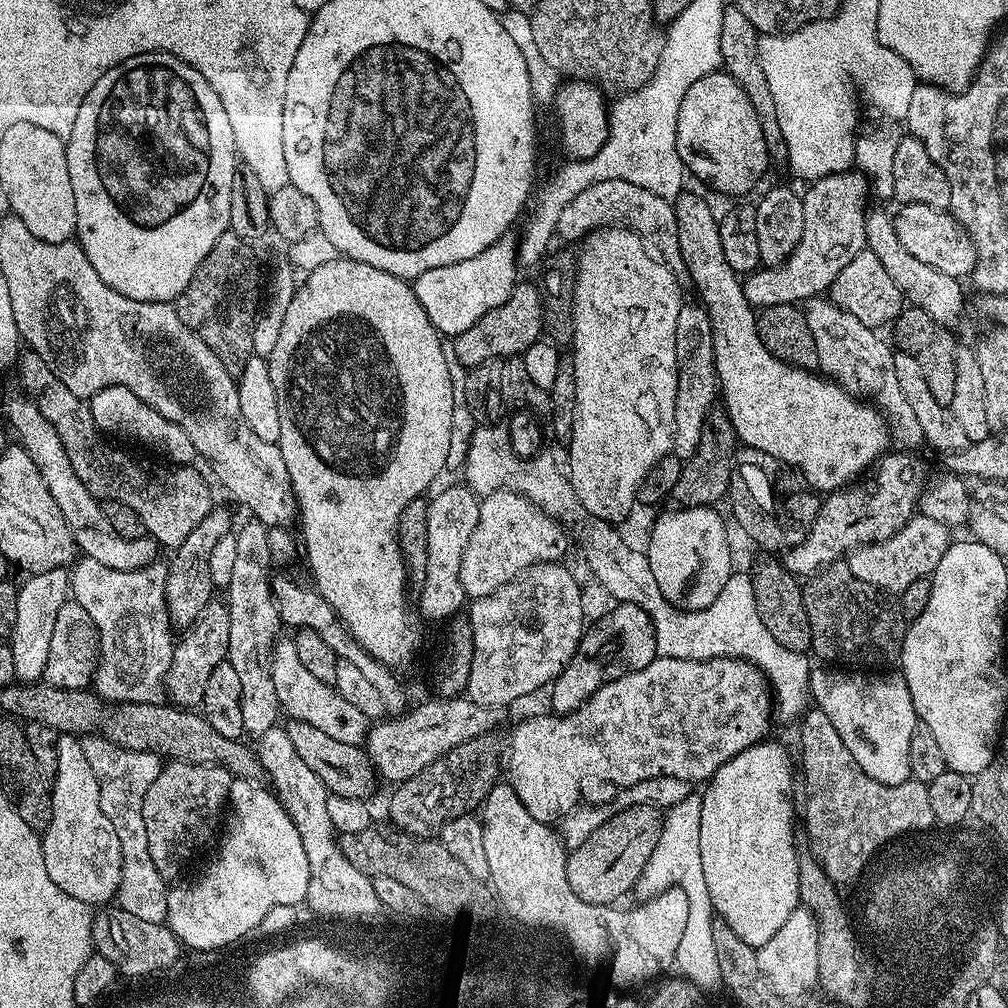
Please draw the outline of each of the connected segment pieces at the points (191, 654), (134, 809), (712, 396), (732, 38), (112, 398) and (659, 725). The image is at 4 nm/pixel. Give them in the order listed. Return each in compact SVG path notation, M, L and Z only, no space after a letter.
M214 598L198 614L184 636L175 641L172 649L172 665L166 681L166 696L173 705L192 710L203 705L206 682L219 664L225 663L230 650L230 610L223 599Z
M99 734L85 735L82 743L86 762L90 762L90 770L94 770L98 778L102 814L110 818L110 826L114 826L114 834L118 834L118 846L122 846L122 878L115 903L122 911L134 914L145 922L163 924L168 919L166 902L169 885L162 874L158 874L158 866L154 866L142 818L142 802L146 798L146 790L158 778L162 767L161 757L150 752L138 753L119 748Z
M681 303L676 327L676 373L678 374L678 394L674 398L674 434L672 452L685 462L692 459L698 450L698 438L702 438L704 423L718 400L716 363L712 353L712 327L708 313L699 303Z
M735 6L725 7L722 14L722 38L720 39L722 46L720 63L723 71L727 72L730 78L734 78L734 82L738 82L738 86L742 86L746 98L750 98L750 106L754 106L754 110L762 122L762 134L768 143L769 157L773 161L783 161L786 149L778 126L774 97L770 95L770 85L766 83L766 73L763 72L762 62L758 58L759 41L760 36L756 27L750 22L750 18L746 18L746 14L742 14L742 10L738 10Z
M126 386L103 388L89 399L88 405L101 433L117 432L118 435L129 436L140 444L149 444L150 447L165 452L172 459L169 461L176 466L188 466L197 459L196 448L190 442L190 438L186 438L186 430L170 422L170 418L162 418L158 410L146 406L146 402L142 402L133 392L126 390Z
M657 655L650 666L642 666L642 670L626 672L623 676L606 682L599 688L588 701L578 710L565 712L563 714L547 714L548 716L532 716L524 720L512 732L508 744L506 740L506 780L518 794L522 806L535 820L552 826L571 815L573 811L581 807L583 796L591 788L599 784L613 784L613 789L623 790L634 786L638 782L646 782L647 779L654 779L657 776L669 776L675 780L687 780L689 782L707 782L711 780L714 773L719 770L734 754L742 754L750 746L760 743L769 735L772 728L772 716L774 720L774 696L770 691L769 681L763 672L754 664L746 660L733 660L730 656L720 656L716 660L682 660L680 658L666 658Z

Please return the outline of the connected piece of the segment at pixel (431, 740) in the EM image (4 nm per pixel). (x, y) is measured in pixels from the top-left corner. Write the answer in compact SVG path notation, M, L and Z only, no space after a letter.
M467 698L433 699L426 701L425 704L418 705L416 709L413 707L411 711L400 719L388 718L380 722L385 722L385 724L380 724L377 728L376 725L369 727L366 737L366 755L374 769L375 775L381 781L403 782L414 778L414 774L426 770L426 766L430 766L438 758L442 758L450 750L454 750L479 736L489 735L493 731L492 727L499 722L500 715L502 715L501 709L478 706L473 700Z

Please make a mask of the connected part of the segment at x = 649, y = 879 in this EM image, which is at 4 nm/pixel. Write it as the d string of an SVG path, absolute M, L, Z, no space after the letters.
M689 794L682 798L673 808L664 812L662 838L650 854L650 862L642 870L634 889L640 898L651 898L668 888L680 888L690 902L690 918L686 918L686 934L682 945L683 971L688 979L703 990L710 990L722 984L718 966L717 951L714 950L712 924L714 909L710 894L706 890L706 874L702 874L702 850L698 850L698 830L702 826L702 802L700 796Z

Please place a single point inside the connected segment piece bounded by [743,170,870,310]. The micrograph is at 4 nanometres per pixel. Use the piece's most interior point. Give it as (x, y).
(834, 233)

